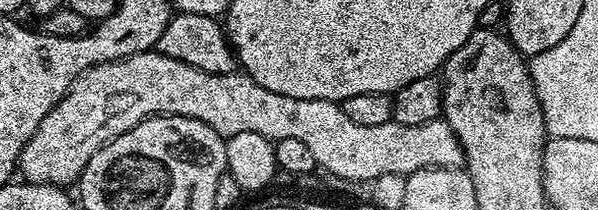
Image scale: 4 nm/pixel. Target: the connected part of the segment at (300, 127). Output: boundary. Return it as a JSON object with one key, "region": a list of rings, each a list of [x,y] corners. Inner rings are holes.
{"region":[[[151,51],[137,53],[119,61],[109,61],[80,74],[70,90],[62,96],[60,103],[56,103],[56,107],[48,111],[48,115],[18,157],[17,168],[31,185],[73,186],[81,177],[84,167],[88,167],[88,159],[96,155],[100,146],[116,140],[120,135],[124,135],[124,131],[136,127],[147,117],[156,116],[196,119],[212,127],[212,131],[219,133],[223,139],[240,135],[240,131],[256,131],[256,135],[264,135],[272,142],[280,139],[301,139],[303,143],[308,143],[318,169],[327,169],[332,176],[339,177],[342,181],[369,183],[385,173],[407,178],[421,169],[457,169],[464,161],[462,145],[444,119],[419,125],[402,125],[393,120],[380,123],[380,127],[360,127],[352,123],[348,115],[344,115],[339,102],[292,99],[292,95],[276,95],[276,91],[260,87],[260,83],[247,77],[245,72],[205,73],[180,59],[172,59],[163,53]]]}

